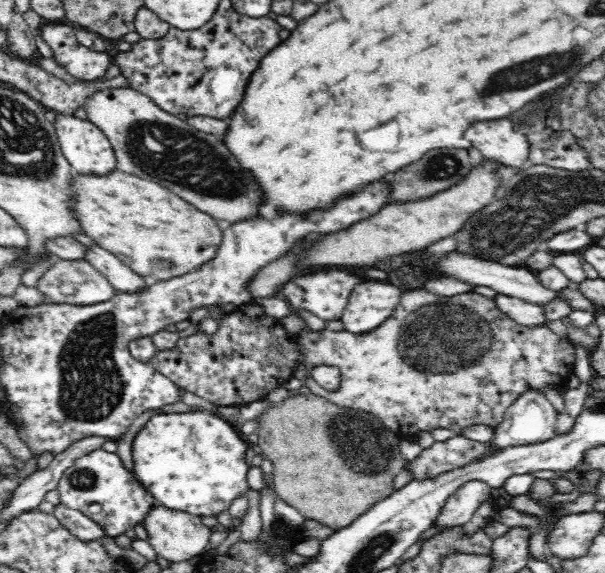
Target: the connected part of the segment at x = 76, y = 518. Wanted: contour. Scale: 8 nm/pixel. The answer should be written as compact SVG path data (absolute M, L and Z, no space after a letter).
M60 504L55 506L53 515L74 538L78 538L82 542L96 541L100 536L104 536L100 526L78 510L72 510Z

